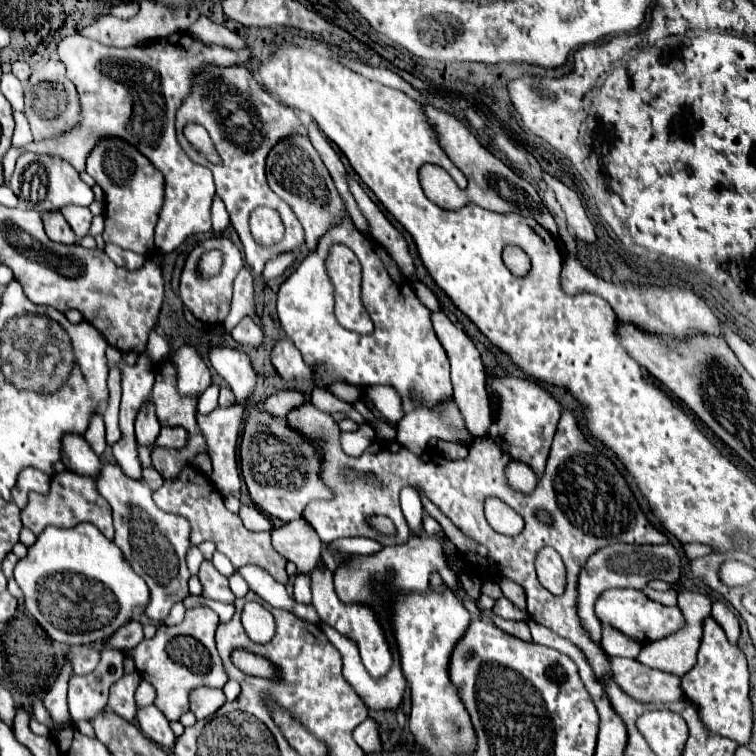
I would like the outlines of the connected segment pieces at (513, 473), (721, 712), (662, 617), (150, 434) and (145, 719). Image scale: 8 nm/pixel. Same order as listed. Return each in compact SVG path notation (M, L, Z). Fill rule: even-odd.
M508 462L506 470L504 470L504 476L506 476L506 484L516 490L516 492L522 492L522 494L530 494L534 488L536 488L536 476L534 472L522 464L522 462Z
M712 616L702 620L702 632L696 666L682 676L682 692L692 704L698 706L698 716L706 730L746 744L752 726L746 658L738 646L728 642L722 626Z
M634 588L604 590L600 594L600 598L596 600L594 612L602 624L612 626L612 628L620 630L622 634L626 634L626 636L630 636L642 644L662 640L662 638L678 632L680 626L684 626L684 616L682 616L682 610L678 606L658 604L658 602L650 600L642 590L634 590Z
M148 402L148 404L142 406L142 412L138 414L138 420L136 420L136 438L138 438L138 444L140 446L152 446L156 442L158 434L160 434L160 422L154 416L152 402Z
M146 706L146 708L140 708L138 714L138 724L140 724L140 730L150 738L154 740L156 744L160 744L162 748L168 748L172 750L174 748L174 732L170 728L170 722L166 720L166 716L162 716L162 712L156 708L156 706Z

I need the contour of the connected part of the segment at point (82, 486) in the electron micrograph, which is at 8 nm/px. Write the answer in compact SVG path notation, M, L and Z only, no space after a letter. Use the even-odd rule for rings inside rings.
M62 472L52 476L52 488L50 494L42 496L32 492L28 506L22 510L22 522L28 526L36 536L46 528L46 526L58 526L58 528L74 528L80 522L90 522L98 526L98 530L106 538L114 538L114 526L112 526L112 514L110 514L110 504L98 494L94 478L88 476L76 476L74 472Z

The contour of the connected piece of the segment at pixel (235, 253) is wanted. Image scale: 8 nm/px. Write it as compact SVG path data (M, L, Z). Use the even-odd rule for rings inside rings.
M218 236L218 238L208 238L204 242L200 242L188 256L186 256L186 262L184 262L184 268L182 268L182 276L180 276L180 300L184 302L184 306L198 318L202 320L204 324L224 324L228 312L230 312L230 300L232 300L232 282L234 282L234 276L238 274L238 270L244 266L244 260L242 260L242 252L240 248L230 240L230 238L224 238L224 236ZM212 248L218 248L226 254L226 262L220 270L218 276L210 278L210 280L202 280L196 276L196 262L198 262L198 256L202 256L202 252L208 252Z

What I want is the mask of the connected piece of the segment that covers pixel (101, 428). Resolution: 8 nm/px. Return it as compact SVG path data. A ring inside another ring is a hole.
M94 414L92 422L90 422L90 428L88 428L86 434L84 434L84 440L90 444L90 448L92 448L98 456L100 456L100 454L104 452L104 448L106 448L106 438L104 438L104 434L106 434L106 426L104 426L102 416L100 416L100 414Z

